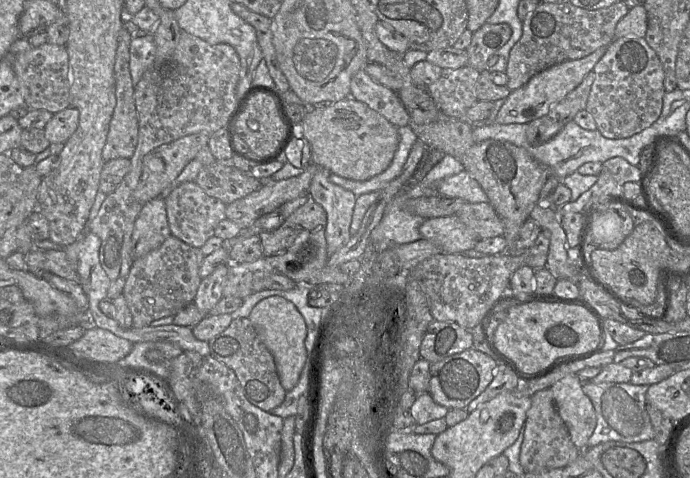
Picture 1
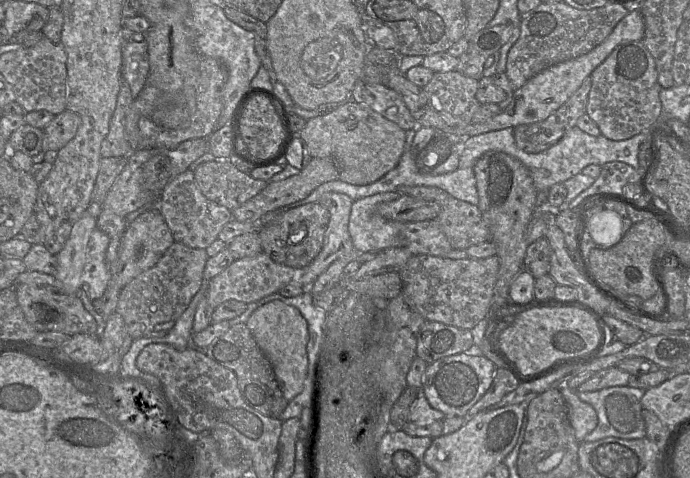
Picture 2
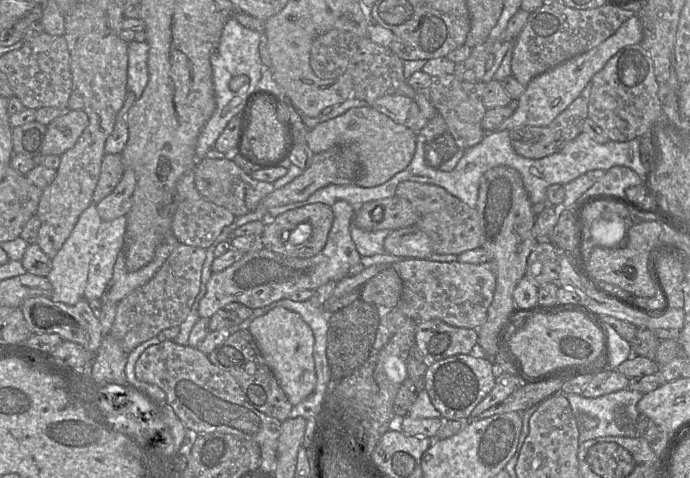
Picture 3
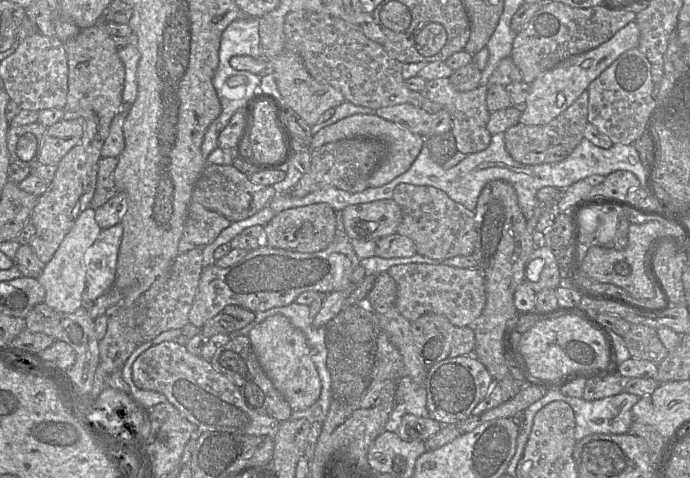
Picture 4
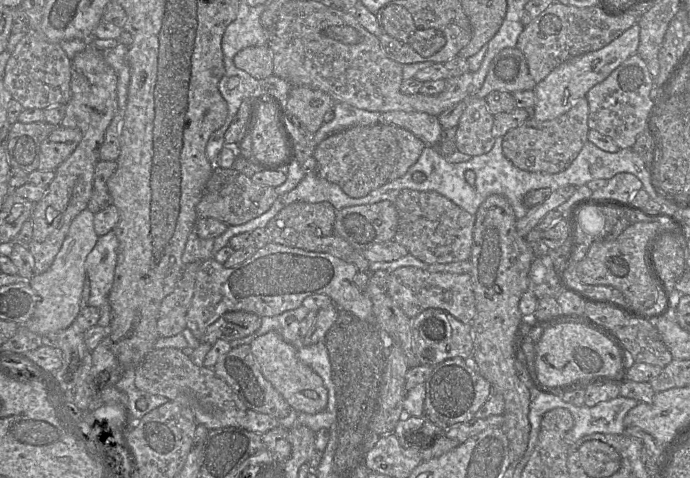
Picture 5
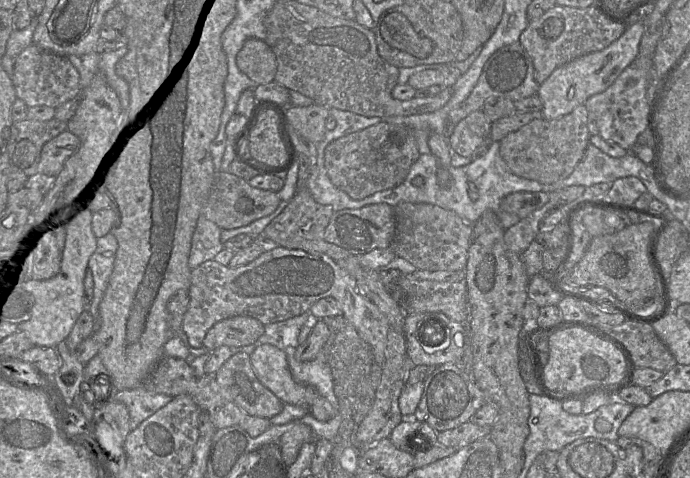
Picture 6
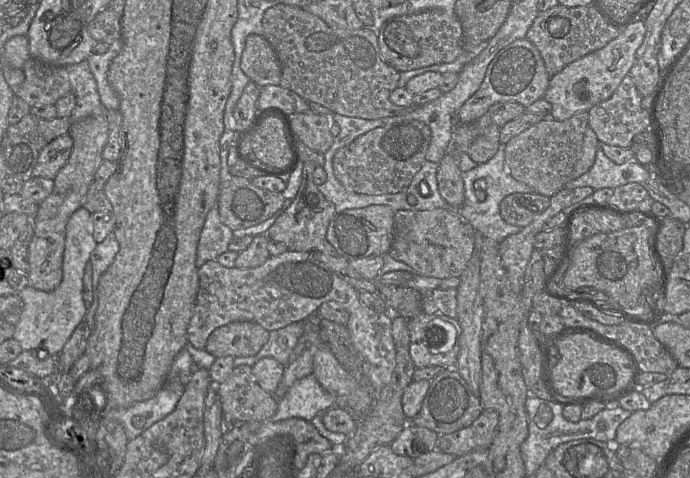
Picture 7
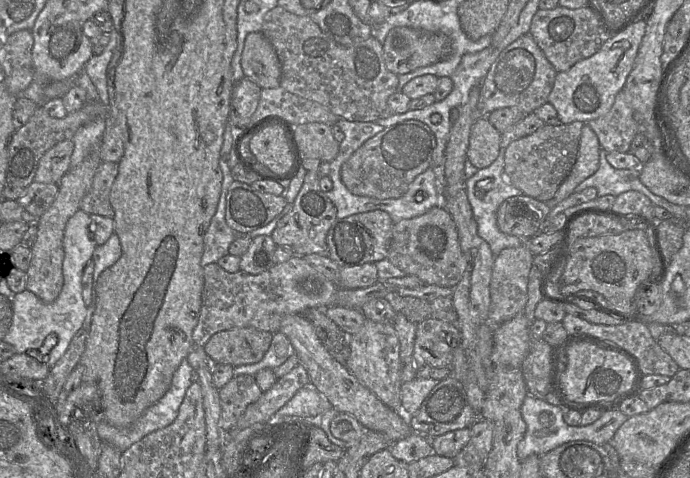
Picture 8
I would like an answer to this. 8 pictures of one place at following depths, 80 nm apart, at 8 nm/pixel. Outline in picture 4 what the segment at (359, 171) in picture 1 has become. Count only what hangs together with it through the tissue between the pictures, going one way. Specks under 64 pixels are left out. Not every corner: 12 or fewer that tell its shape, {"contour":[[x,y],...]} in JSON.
{"contour":[[354,114],[320,129],[316,149],[350,138],[377,139],[386,155],[368,180],[405,173],[426,141],[377,114]]}

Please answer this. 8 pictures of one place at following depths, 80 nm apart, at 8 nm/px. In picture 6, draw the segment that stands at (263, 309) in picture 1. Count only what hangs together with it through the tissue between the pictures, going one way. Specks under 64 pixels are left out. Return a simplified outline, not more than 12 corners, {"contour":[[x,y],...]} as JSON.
{"contour":[[262,344],[250,360],[284,404],[324,422],[338,414],[315,388],[294,380],[287,356]]}

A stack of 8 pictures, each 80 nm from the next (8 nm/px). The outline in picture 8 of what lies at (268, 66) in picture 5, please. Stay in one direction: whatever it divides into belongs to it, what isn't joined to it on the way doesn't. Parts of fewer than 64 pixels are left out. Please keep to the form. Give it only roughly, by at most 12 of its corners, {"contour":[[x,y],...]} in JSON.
{"contour":[[262,32],[245,39],[241,65],[260,88],[277,88],[281,63]]}

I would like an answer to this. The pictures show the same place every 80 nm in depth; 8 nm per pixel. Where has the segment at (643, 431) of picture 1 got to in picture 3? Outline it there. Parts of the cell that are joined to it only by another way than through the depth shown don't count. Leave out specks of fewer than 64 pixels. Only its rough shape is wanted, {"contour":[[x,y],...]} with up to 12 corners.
{"contour":[[627,388],[596,398],[564,395],[576,421],[598,418],[580,430],[580,443],[601,436],[639,436],[637,404]]}

